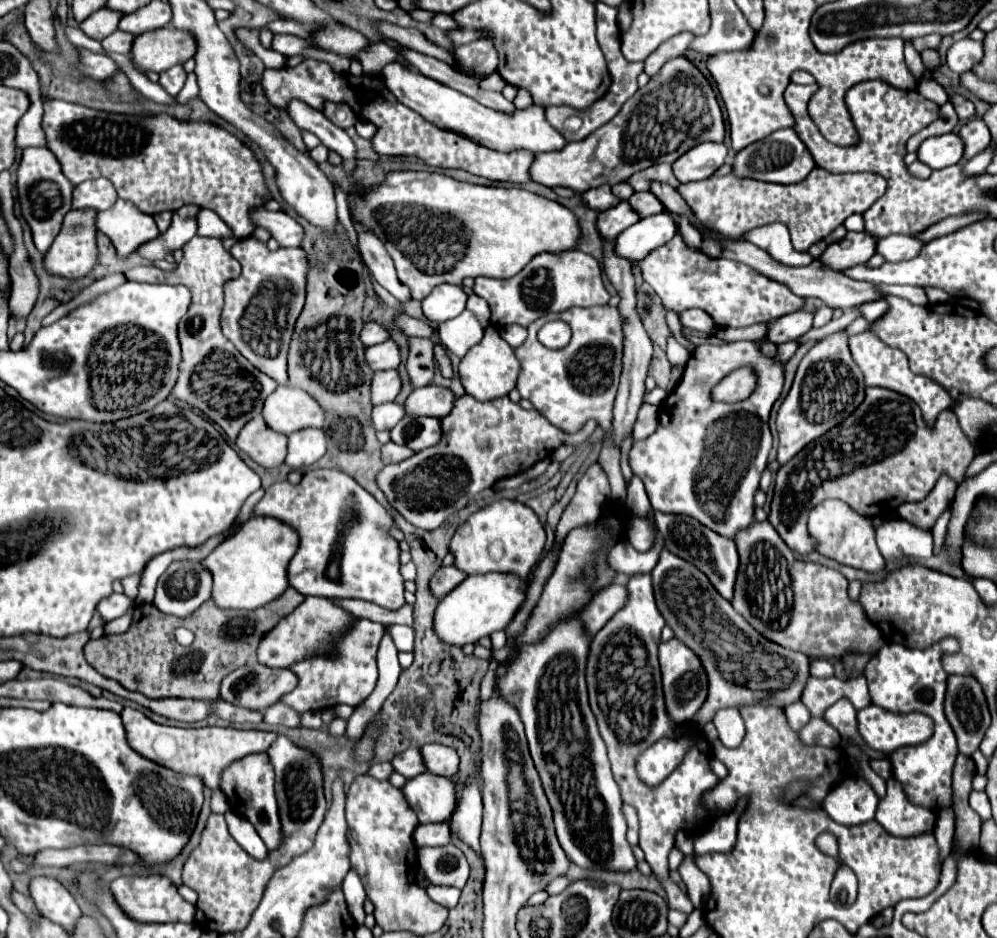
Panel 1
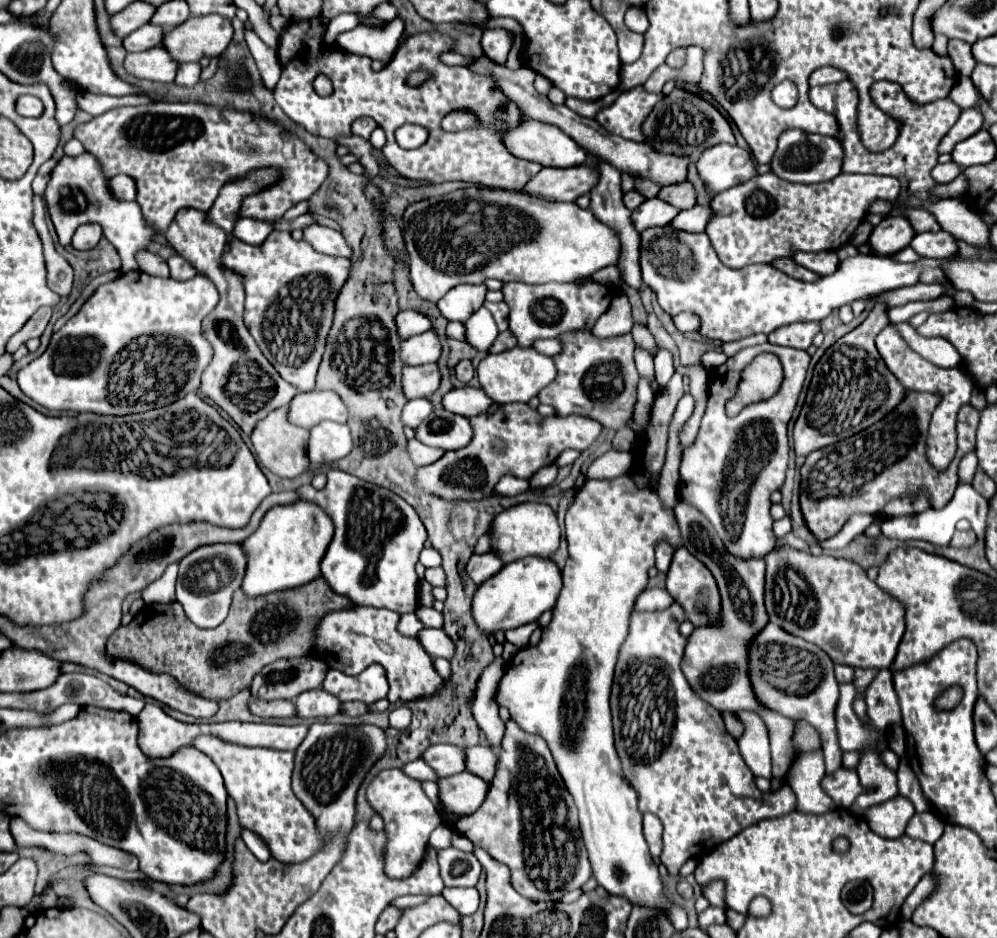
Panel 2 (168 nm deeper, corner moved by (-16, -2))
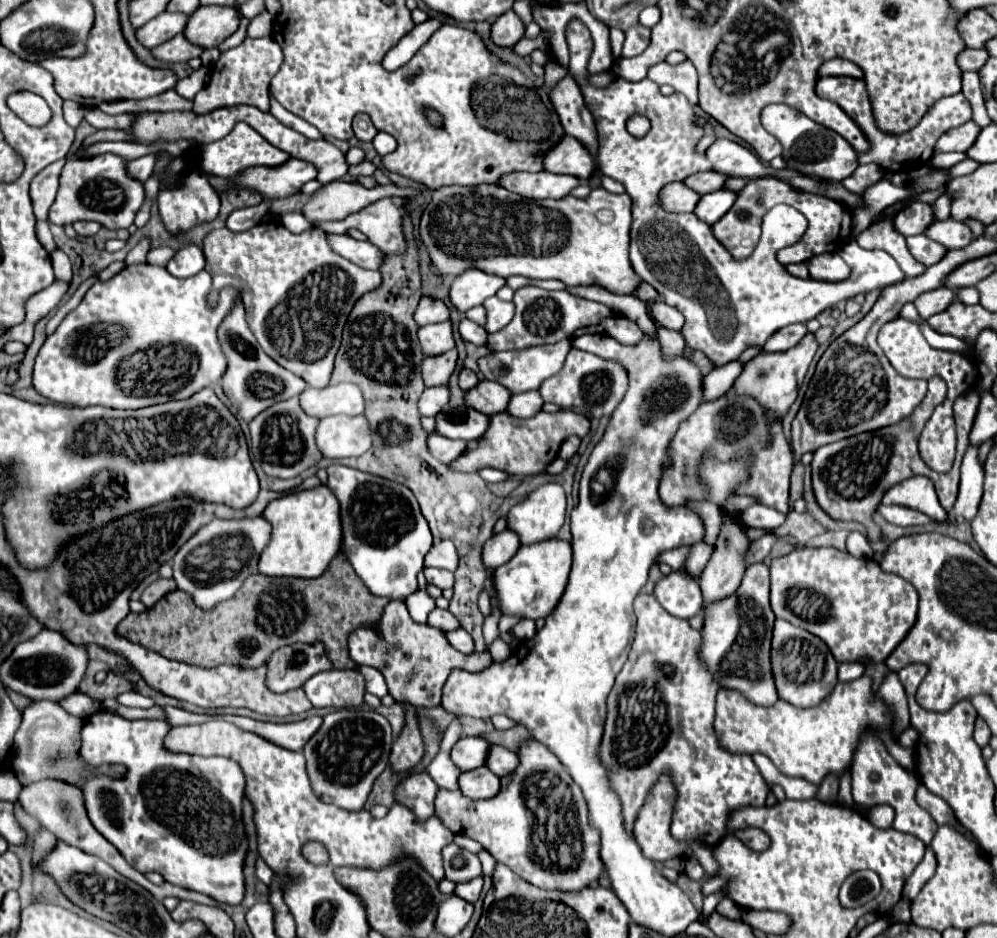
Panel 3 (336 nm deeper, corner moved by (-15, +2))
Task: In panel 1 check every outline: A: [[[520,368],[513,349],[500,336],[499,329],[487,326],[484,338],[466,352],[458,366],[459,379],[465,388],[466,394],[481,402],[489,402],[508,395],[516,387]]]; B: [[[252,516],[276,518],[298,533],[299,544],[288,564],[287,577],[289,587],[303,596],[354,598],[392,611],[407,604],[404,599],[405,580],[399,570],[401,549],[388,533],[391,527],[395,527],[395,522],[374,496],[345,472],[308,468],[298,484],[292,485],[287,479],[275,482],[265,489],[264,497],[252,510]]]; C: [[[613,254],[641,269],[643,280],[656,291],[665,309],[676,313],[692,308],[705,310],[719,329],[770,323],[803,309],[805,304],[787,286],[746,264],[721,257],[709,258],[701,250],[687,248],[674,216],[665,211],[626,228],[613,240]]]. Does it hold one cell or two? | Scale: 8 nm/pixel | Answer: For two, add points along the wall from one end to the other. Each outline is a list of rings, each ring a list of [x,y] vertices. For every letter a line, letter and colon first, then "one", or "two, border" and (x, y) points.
A: one
B: one
C: two, border (678, 232), (665, 243), (656, 247), (642, 260), (633, 263)

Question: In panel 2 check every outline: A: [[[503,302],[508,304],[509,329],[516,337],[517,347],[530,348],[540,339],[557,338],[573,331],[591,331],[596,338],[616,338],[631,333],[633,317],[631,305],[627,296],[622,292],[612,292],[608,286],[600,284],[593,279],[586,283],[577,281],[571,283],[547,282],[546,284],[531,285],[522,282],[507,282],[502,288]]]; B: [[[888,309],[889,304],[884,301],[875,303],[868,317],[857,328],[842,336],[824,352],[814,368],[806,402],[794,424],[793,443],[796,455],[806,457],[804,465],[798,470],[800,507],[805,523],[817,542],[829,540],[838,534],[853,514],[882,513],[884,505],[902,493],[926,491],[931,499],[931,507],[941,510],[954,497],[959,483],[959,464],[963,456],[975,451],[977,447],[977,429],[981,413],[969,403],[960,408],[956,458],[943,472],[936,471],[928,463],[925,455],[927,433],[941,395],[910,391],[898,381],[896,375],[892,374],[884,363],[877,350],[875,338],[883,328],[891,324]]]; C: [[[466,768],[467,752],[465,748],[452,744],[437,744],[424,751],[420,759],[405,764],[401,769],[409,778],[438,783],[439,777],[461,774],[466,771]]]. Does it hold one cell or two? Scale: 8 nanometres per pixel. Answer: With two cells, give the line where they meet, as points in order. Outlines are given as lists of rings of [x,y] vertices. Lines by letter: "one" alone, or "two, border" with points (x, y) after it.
A: two, border (613, 292), (607, 310), (595, 322), (591, 331)
B: two, border (911, 391), (880, 421), (846, 439), (814, 449), (807, 457)
C: two, border (421, 756), (431, 767), (438, 777)

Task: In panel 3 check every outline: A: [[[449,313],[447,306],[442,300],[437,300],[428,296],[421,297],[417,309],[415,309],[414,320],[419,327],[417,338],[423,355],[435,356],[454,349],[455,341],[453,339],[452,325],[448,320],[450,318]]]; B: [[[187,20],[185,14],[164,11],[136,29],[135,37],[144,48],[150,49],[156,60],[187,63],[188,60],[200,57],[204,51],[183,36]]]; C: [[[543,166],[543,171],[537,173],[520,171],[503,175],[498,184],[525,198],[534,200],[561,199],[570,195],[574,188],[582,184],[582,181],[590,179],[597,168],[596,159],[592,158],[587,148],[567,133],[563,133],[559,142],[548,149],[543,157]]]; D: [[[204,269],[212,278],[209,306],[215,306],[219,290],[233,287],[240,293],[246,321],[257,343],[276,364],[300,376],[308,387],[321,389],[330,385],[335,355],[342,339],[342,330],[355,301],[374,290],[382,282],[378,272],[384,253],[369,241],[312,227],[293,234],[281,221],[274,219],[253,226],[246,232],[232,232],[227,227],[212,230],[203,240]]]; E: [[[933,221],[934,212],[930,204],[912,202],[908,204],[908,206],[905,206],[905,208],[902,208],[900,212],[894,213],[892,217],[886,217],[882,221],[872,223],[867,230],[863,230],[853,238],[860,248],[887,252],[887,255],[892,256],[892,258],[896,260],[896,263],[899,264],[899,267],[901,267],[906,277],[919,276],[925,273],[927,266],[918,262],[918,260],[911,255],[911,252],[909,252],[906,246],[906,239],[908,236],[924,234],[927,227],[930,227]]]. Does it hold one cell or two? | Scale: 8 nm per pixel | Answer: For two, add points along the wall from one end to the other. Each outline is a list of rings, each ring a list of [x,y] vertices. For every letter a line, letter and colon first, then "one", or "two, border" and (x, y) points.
A: two, border (448, 320), (427, 323), (419, 327)
B: two, border (182, 33), (179, 32), (150, 49)
C: two, border (543, 169), (552, 173), (574, 175), (582, 180)
D: two, border (326, 233), (327, 243), (336, 253), (361, 267), (377, 271)
E: two, border (893, 216), (893, 228), (906, 238)

